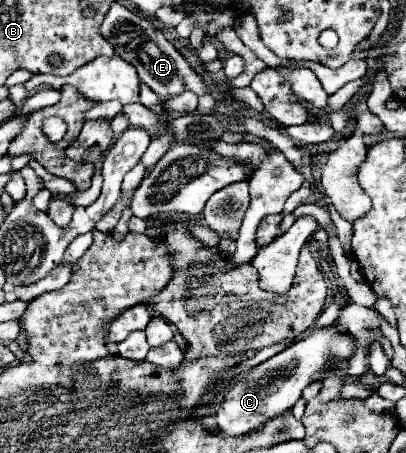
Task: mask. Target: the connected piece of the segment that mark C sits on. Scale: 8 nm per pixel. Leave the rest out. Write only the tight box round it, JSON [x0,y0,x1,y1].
[215,325,355,437]

